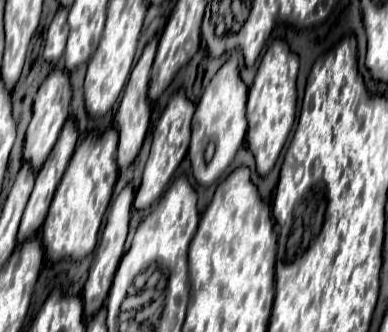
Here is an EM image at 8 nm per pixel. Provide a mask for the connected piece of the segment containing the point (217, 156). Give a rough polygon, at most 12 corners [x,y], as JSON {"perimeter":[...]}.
{"perimeter":[[237,56],[203,90],[189,160],[201,186],[231,166],[247,134]]}

